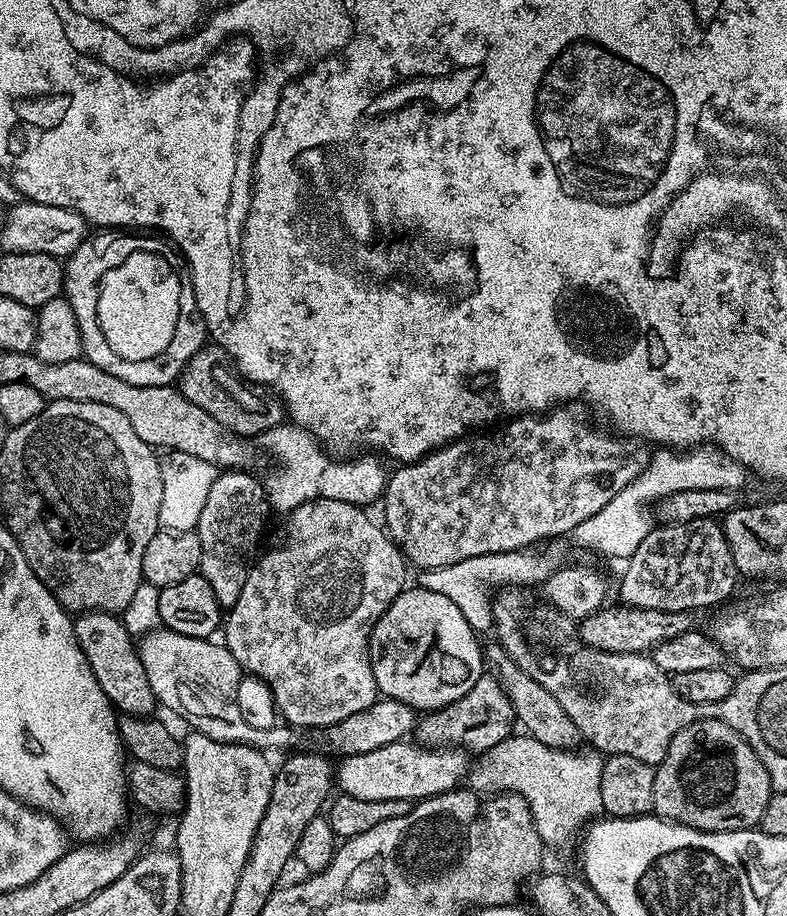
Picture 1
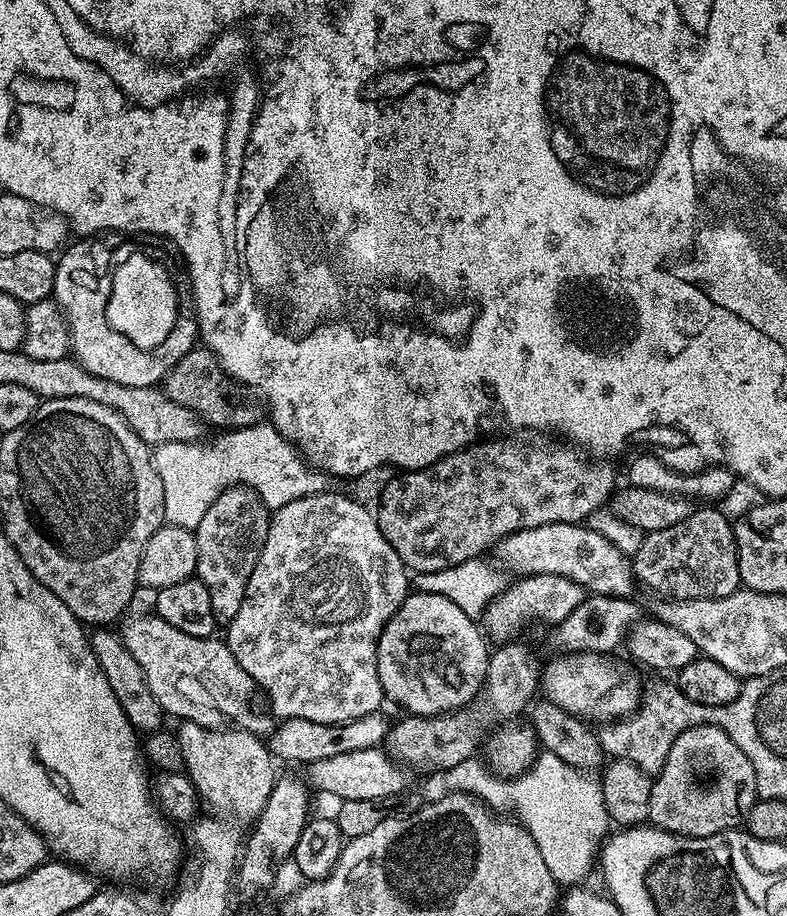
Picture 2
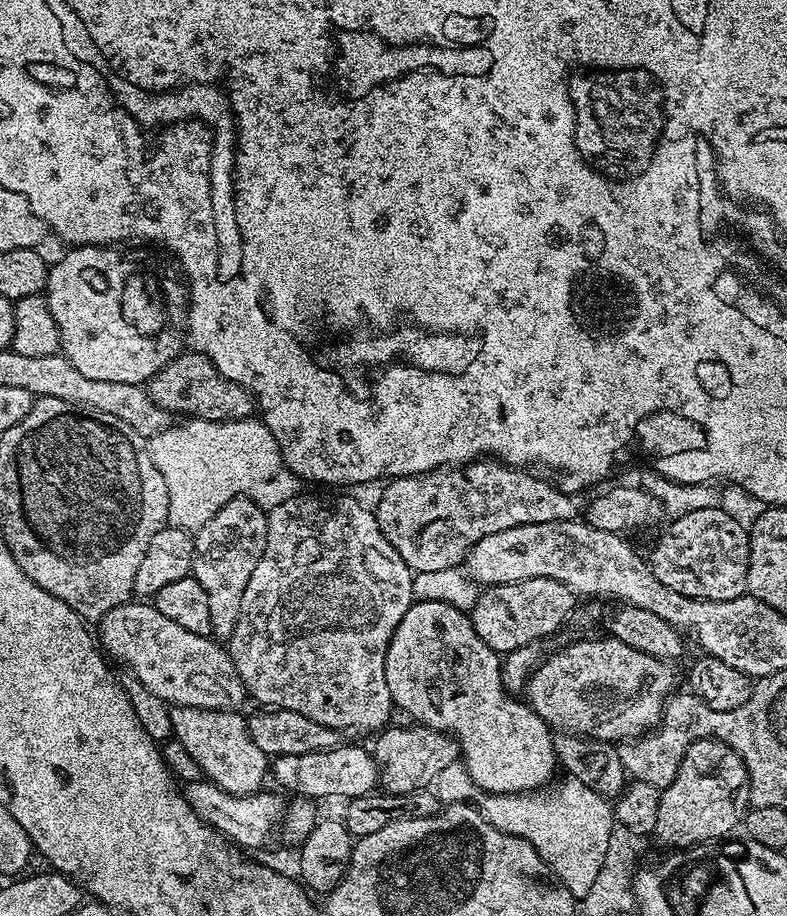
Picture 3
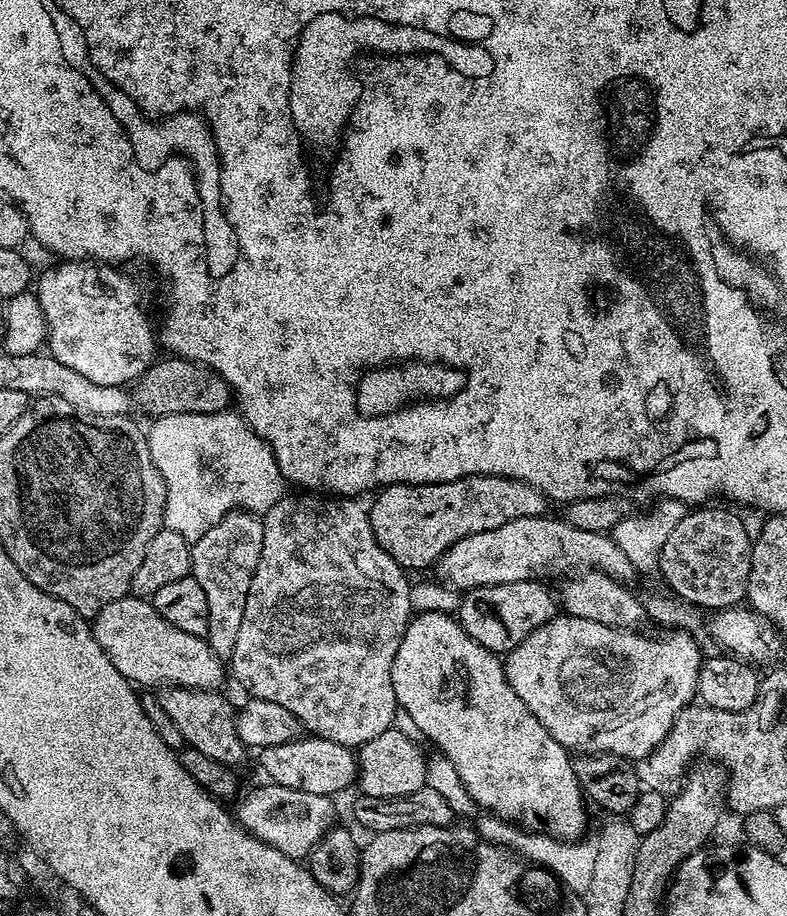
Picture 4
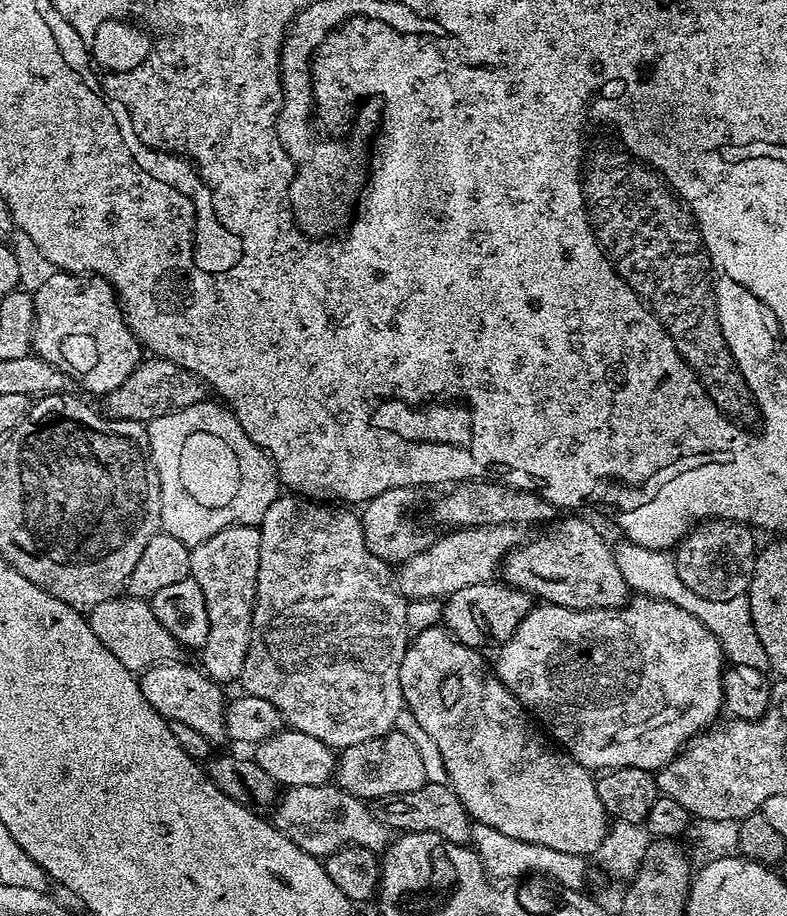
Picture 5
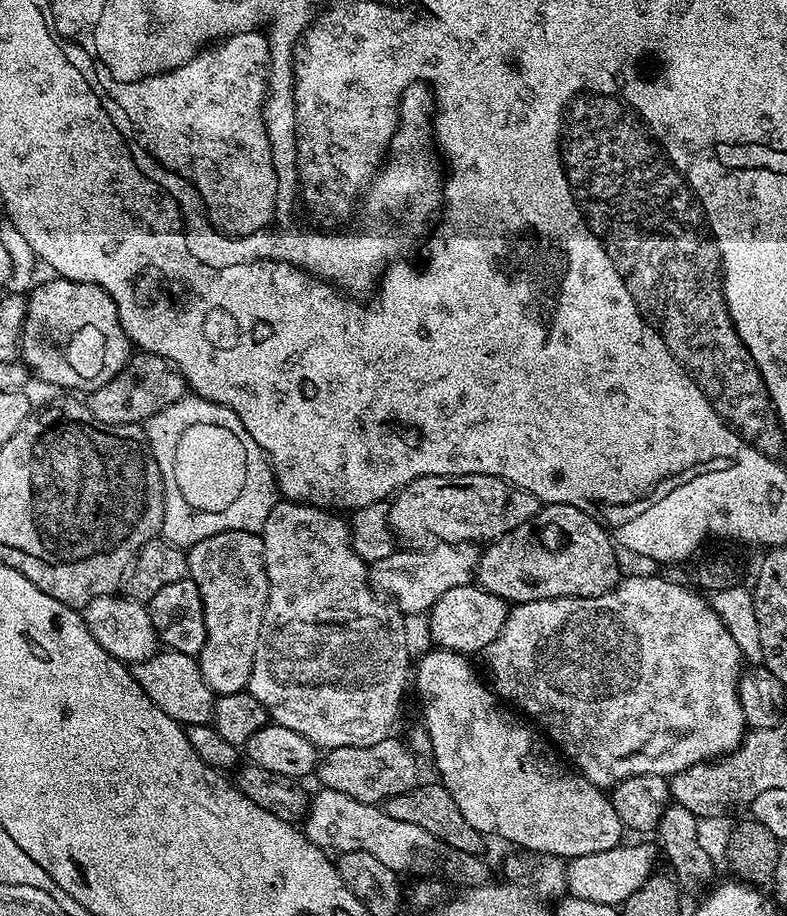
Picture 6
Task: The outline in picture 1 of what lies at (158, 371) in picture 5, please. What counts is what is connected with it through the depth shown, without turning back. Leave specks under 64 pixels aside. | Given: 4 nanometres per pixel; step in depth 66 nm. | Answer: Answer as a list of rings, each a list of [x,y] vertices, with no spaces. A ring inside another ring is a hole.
[[[215,342],[205,343],[198,354],[190,358],[180,372],[178,387],[183,396],[194,402],[194,406],[206,410],[210,418],[218,418],[218,422],[236,436],[260,438],[286,420],[286,409],[279,395],[264,386],[253,387],[236,371],[228,351]]]

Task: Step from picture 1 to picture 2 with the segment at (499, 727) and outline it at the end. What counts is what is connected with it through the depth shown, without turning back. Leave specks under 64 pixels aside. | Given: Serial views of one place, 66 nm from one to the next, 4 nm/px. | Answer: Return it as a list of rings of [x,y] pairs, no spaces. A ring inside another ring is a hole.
[[[509,642],[499,645],[489,655],[488,673],[475,700],[465,708],[446,712],[442,716],[405,715],[388,729],[386,751],[393,760],[405,769],[417,768],[420,772],[437,772],[443,774],[449,768],[466,762],[466,758],[476,756],[476,747],[487,741],[490,733],[501,727],[511,716],[527,709],[537,695],[538,685],[542,680],[542,668],[536,665],[536,656],[521,642]]]

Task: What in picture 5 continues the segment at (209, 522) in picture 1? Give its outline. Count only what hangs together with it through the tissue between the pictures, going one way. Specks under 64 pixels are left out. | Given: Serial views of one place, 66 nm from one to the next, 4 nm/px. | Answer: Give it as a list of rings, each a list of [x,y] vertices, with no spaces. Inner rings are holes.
[[[236,524],[191,549],[191,577],[198,582],[202,598],[206,598],[206,614],[210,618],[210,634],[202,649],[202,668],[221,686],[228,686],[231,680],[232,683],[239,681],[242,674],[256,601],[259,553],[260,530],[250,524]]]

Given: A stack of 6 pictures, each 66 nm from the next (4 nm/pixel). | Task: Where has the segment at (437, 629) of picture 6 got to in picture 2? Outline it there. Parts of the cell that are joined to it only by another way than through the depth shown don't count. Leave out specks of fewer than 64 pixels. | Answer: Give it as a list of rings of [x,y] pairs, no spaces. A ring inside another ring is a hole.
[[[558,574],[521,576],[488,603],[482,617],[482,631],[496,646],[515,641],[519,637],[516,635],[535,620],[541,620],[545,626],[561,624],[566,614],[574,614],[574,610],[578,610],[585,595],[586,589],[581,584]]]

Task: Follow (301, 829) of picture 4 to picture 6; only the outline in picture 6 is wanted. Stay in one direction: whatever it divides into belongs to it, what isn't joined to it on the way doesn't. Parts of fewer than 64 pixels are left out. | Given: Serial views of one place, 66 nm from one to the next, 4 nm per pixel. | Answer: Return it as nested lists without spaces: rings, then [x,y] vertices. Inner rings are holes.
[[[320,788],[317,793],[317,796],[311,797],[308,811],[302,820],[302,831],[310,842],[314,842],[314,846],[332,854],[366,850],[366,854],[374,854],[378,862],[390,866],[390,870],[398,874],[420,871],[432,874],[435,873],[432,871],[437,864],[441,872],[439,875],[445,881],[454,880],[458,884],[464,884],[460,886],[468,888],[479,888],[489,883],[488,868],[481,857],[446,846],[442,841],[436,840],[434,834],[422,830],[422,826],[398,822],[398,818],[390,818],[383,807],[346,798],[346,794],[338,794],[338,790]]]

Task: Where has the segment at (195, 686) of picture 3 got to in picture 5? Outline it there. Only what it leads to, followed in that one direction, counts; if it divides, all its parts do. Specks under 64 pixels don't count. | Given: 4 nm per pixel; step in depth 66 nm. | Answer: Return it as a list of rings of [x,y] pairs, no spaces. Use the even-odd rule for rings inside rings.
[[[121,594],[113,600],[98,602],[98,606],[87,613],[86,619],[98,642],[102,642],[102,646],[106,646],[106,650],[110,650],[110,654],[114,654],[114,658],[118,658],[118,662],[122,662],[122,666],[134,674],[143,672],[152,664],[177,659],[177,642],[167,633],[166,626],[154,618],[154,610],[148,600],[137,600],[134,596]]]

